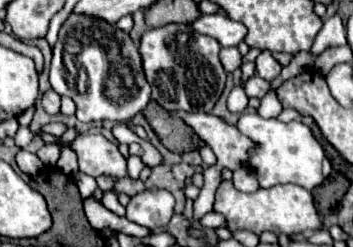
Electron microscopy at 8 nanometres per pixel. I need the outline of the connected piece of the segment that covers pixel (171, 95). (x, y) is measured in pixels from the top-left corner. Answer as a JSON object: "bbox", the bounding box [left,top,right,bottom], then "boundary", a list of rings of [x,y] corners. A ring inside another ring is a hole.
{"bbox":[138,24,226,112],"boundary":[[[166,24],[162,28],[146,30],[140,38],[138,52],[142,56],[146,80],[152,86],[154,102],[170,112],[212,112],[226,82],[226,72],[218,58],[220,44],[214,38],[194,32],[188,24]]]}

